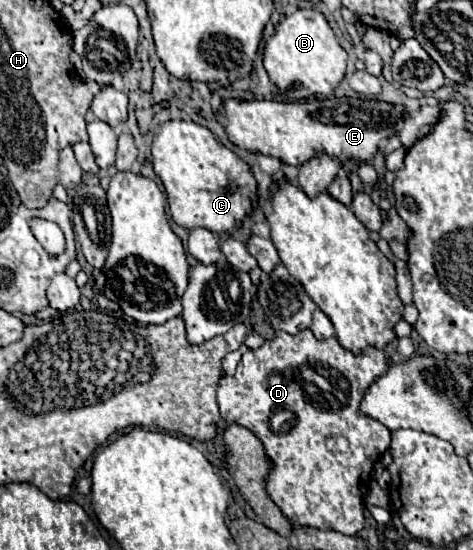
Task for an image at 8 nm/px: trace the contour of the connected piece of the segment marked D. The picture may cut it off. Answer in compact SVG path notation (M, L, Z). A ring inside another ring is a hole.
M301 330L299 334L291 336L287 332L277 332L277 336L273 340L267 340L265 346L261 346L259 350L247 350L239 364L237 364L237 370L233 376L227 376L221 372L221 378L219 378L219 384L217 384L217 404L219 404L219 412L221 412L221 418L227 422L227 424L241 424L245 428L249 428L265 446L265 452L269 456L269 460L273 462L273 470L267 478L267 492L269 496L273 498L273 502L283 510L283 514L287 518L291 518L293 524L301 524L301 526L309 526L309 528L317 528L317 530L335 530L335 532L343 532L343 534L357 534L361 528L363 528L363 500L365 500L365 494L367 494L367 488L369 488L369 480L371 480L371 472L373 472L373 466L375 462L379 462L379 458L383 456L383 452L389 448L391 444L391 432L379 424L377 420L371 420L371 418L365 418L365 416L359 416L359 402L365 394L365 390L369 388L371 382L375 382L379 376L383 376L387 372L389 364L387 364L387 358L385 358L385 352L377 350L377 348L365 348L361 354L353 354L349 350L345 350L337 338L329 338L329 340L317 340L313 336L311 330ZM333 436L343 436L347 442L349 442L349 448L343 448L339 452L333 452L327 448L327 440L333 438Z

